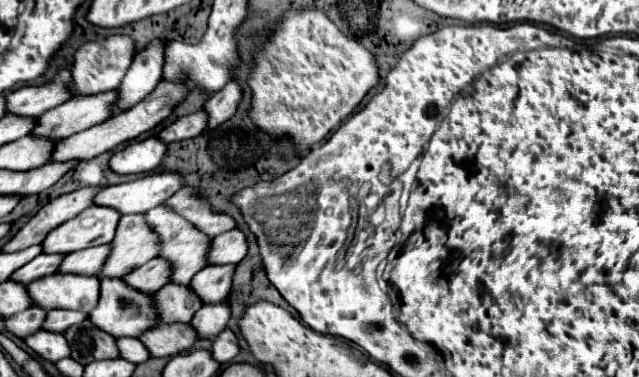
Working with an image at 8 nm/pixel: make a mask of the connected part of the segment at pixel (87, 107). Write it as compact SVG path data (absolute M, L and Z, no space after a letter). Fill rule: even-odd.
M108 90L106 94L92 96L74 96L68 102L48 110L40 116L40 126L34 134L68 138L82 130L88 130L108 118L112 118L116 108L118 90Z

